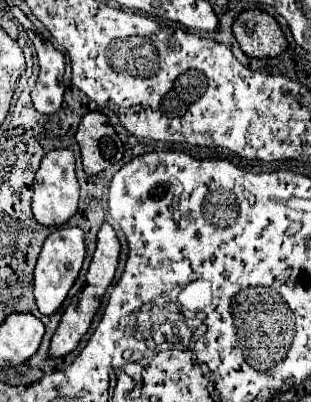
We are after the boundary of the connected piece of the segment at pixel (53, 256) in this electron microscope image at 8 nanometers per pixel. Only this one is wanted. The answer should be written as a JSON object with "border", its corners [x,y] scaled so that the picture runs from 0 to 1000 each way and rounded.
{"border":[[[196,567],[151,587],[151,602],[132,617],[113,677],[106,677],[106,731],[132,781],[177,781],[183,766],[215,741],[215,726],[241,706],[260,657],[273,642],[273,597],[260,567]]]}

